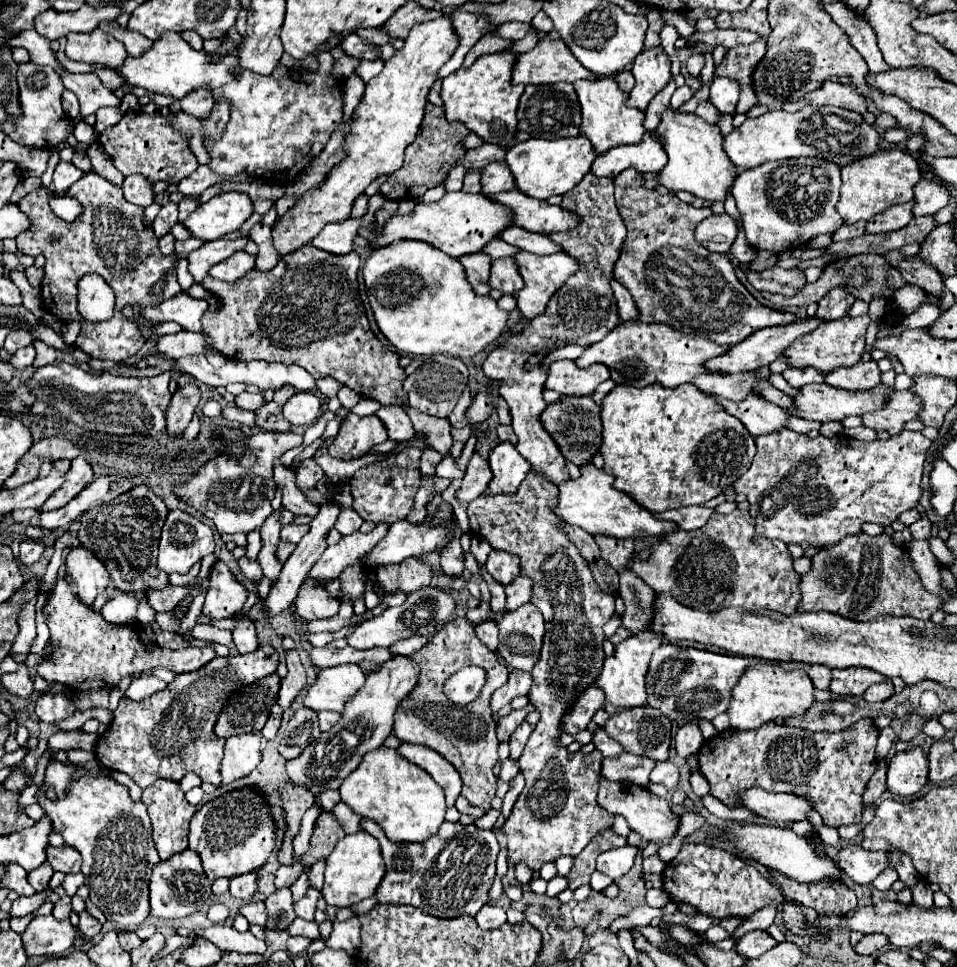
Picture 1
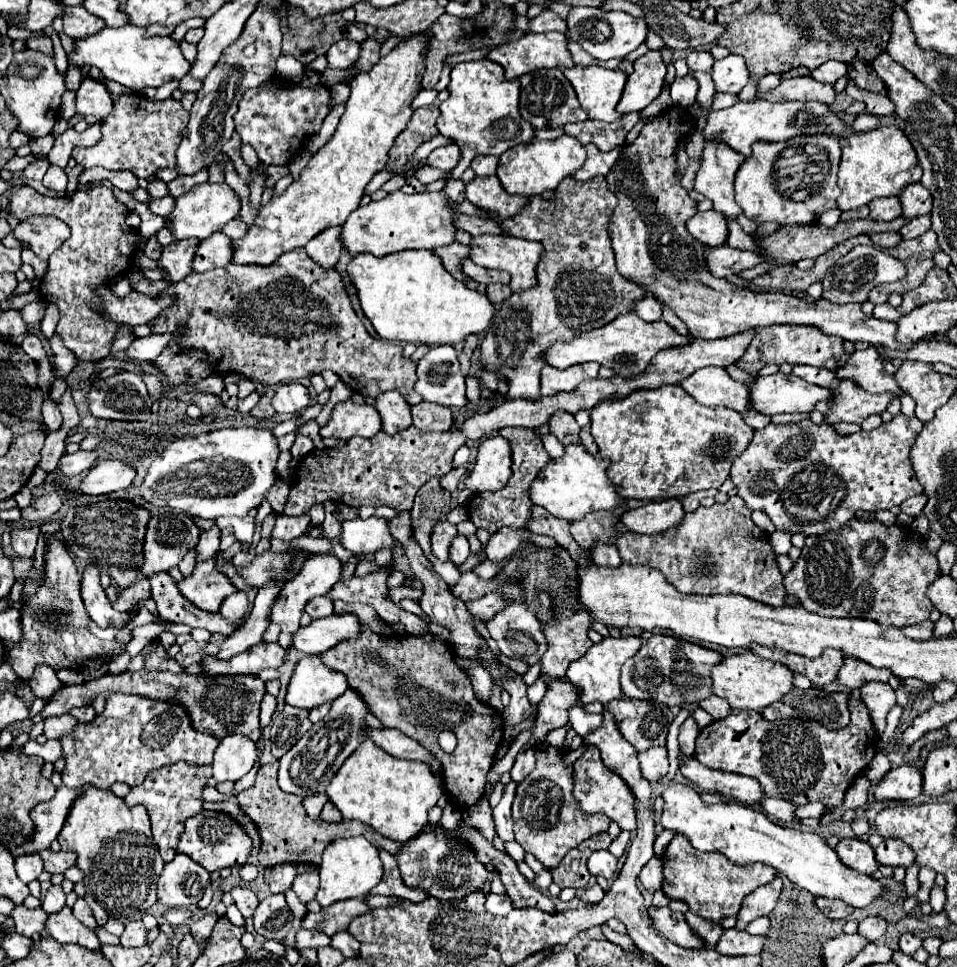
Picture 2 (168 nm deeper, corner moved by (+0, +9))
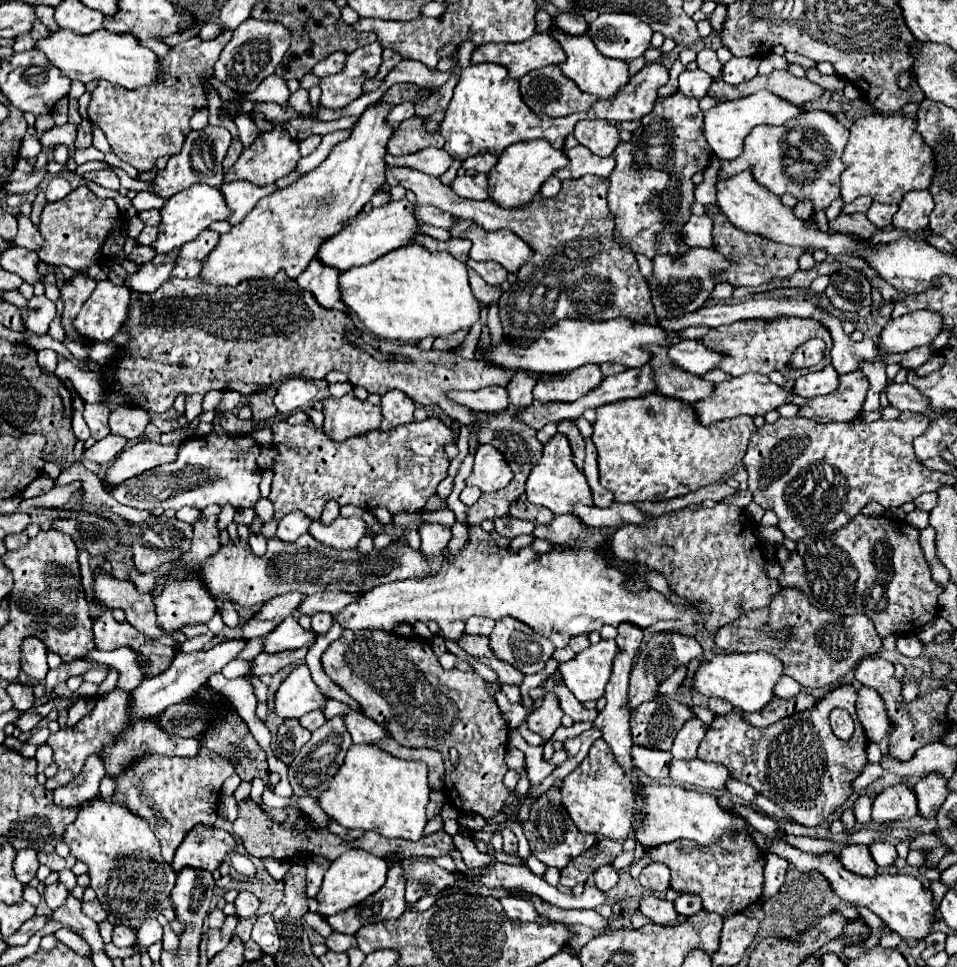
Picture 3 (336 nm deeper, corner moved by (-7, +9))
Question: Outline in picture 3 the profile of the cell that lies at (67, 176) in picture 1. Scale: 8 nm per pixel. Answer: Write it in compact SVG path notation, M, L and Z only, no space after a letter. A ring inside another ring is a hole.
M54 176L54 178L50 180L48 188L46 188L46 200L48 200L48 202L56 202L56 200L68 196L70 192L72 192L72 188L70 188L68 180L64 180L62 176Z

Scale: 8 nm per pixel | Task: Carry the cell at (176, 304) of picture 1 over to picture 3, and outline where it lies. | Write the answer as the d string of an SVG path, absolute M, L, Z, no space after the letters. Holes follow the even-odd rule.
M110 280L98 282L96 290L72 322L76 334L92 342L110 340L116 332L120 332L120 322L128 318L128 298L128 288L116 286Z

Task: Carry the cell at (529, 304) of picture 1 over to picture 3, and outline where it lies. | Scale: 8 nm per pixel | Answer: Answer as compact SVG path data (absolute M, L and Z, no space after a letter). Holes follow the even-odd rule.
M454 218L454 226L448 232L454 238L468 238L472 242L472 248L470 248L472 260L476 260L476 262L494 260L512 274L516 274L520 264L524 264L524 262L528 262L528 258L532 258L530 246L526 242L522 242L522 238L518 238L510 230L486 232L476 222L470 222L464 218Z

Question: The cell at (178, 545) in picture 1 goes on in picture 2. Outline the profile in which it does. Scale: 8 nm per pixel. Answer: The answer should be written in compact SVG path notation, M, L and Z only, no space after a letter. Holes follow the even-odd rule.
M167 510L161 514L155 514L149 522L149 530L145 534L145 564L141 568L141 572L145 576L155 574L155 572L167 572L169 568L177 566L179 560L197 546L199 542L199 526L193 522L193 516L185 514L185 512L175 512L175 510Z

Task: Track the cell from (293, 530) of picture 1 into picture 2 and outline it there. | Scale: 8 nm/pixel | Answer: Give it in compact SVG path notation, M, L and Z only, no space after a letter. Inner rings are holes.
M279 514L275 520L275 530L273 530L273 538L279 540L295 540L301 534L305 534L305 530L309 528L311 518L309 514L301 514L301 516L285 516Z

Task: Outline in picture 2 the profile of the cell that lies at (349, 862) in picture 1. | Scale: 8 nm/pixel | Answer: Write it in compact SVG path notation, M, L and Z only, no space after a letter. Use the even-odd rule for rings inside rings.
M353 836L353 838L337 838L333 840L325 852L323 862L319 866L321 874L321 886L317 892L317 902L321 906L329 906L339 900L347 898L361 898L367 896L373 886L377 886L383 878L383 864L379 860L377 848L365 838L365 836Z

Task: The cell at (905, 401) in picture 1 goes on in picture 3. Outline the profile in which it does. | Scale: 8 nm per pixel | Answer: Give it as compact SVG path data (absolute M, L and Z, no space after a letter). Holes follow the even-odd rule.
M858 370L842 374L838 388L832 394L808 398L806 404L800 406L798 414L820 424L852 422L858 414L862 414L860 406L864 402L866 390L868 380Z

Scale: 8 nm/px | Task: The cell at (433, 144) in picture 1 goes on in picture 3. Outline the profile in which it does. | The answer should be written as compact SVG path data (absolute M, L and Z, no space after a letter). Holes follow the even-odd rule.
M414 116L414 118L404 120L400 124L400 128L396 128L396 134L392 134L392 138L388 140L386 150L388 150L388 154L404 156L404 154L412 154L412 152L424 150L428 146L444 148L444 138L438 132L426 134L422 118Z

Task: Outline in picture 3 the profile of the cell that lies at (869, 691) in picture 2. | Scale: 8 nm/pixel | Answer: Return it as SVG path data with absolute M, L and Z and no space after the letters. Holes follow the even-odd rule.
M862 686L858 690L856 714L858 714L862 728L864 728L870 742L880 742L888 734L888 730L890 730L888 714L884 710L882 698L876 696L874 690L870 690L866 686Z

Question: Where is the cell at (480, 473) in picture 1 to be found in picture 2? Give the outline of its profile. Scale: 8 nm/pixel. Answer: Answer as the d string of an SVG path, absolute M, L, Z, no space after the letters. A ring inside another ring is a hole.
M463 464L463 466L459 466L459 468L451 470L449 474L441 476L441 486L443 486L445 490L449 490L449 492L459 490L459 484L461 484L461 482L463 482L463 478L467 476L467 472L469 472L469 464Z

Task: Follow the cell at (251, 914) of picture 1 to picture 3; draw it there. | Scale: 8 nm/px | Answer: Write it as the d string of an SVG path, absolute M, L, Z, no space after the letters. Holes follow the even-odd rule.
M244 890L244 892L238 894L234 906L236 906L238 916L242 916L242 918L250 918L250 916L254 916L254 912L258 910L260 902L258 902L258 898L256 898L252 892L246 892L246 890Z

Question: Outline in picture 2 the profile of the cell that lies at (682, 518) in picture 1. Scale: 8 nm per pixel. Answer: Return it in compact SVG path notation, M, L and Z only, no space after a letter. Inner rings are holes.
M665 498L659 502L649 502L637 510L627 510L621 516L621 522L631 532L657 534L657 532L665 532L667 528L681 524L683 518L685 518L685 510L683 510L681 500Z

